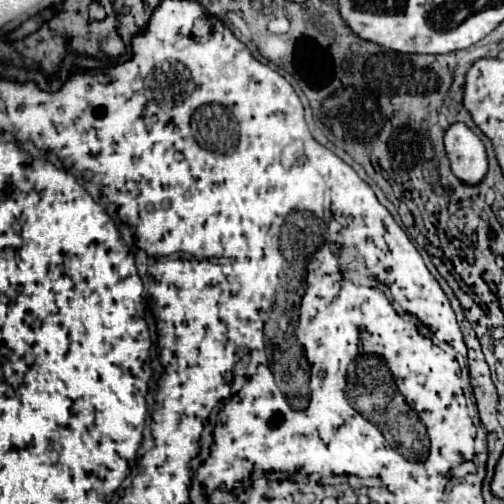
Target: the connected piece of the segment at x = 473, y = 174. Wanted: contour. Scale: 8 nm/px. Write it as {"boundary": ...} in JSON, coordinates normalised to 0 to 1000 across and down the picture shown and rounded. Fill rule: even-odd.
{"boundary":[[[899,244],[883,260],[895,339],[923,363],[950,363],[966,343],[966,304],[954,276],[923,248]]]}

